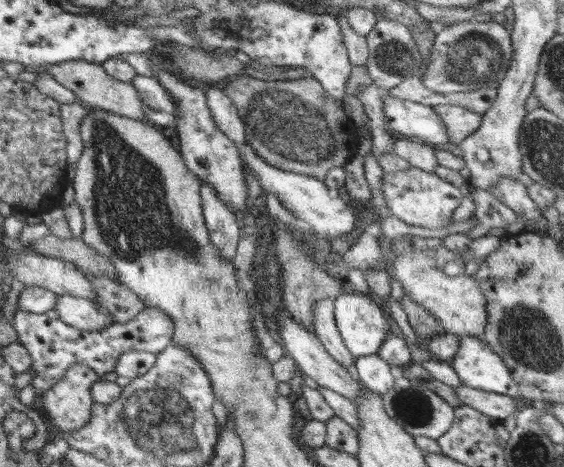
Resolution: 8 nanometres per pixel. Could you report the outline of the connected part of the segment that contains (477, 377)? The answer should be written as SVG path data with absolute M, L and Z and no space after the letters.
M459 336L458 353L449 361L449 364L459 376L461 384L478 388L486 392L494 392L509 396L516 401L522 401L518 383L512 378L510 371L502 362L502 358L495 354L490 346L478 336Z

